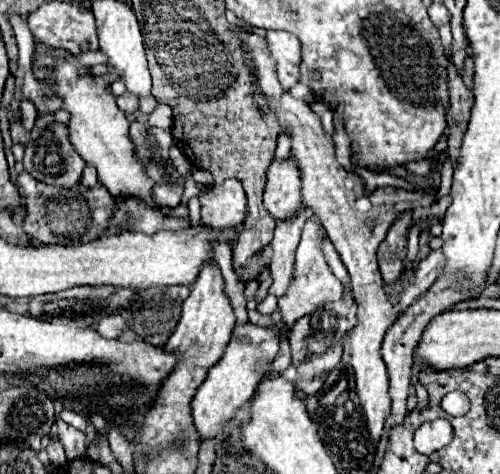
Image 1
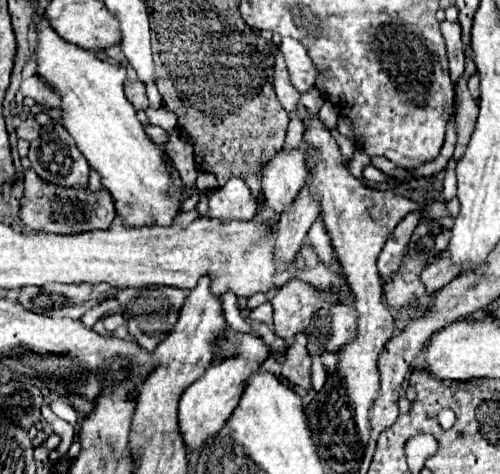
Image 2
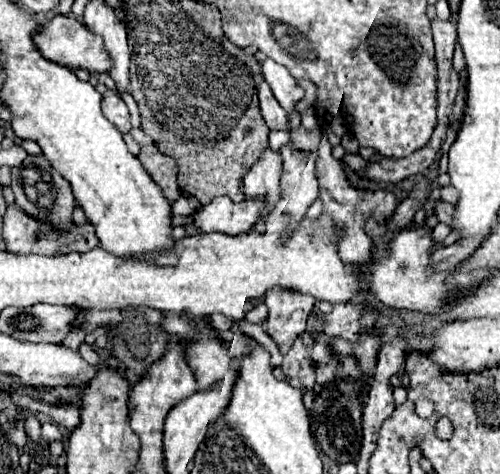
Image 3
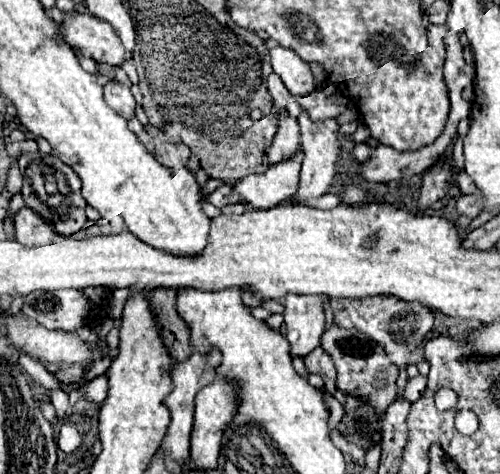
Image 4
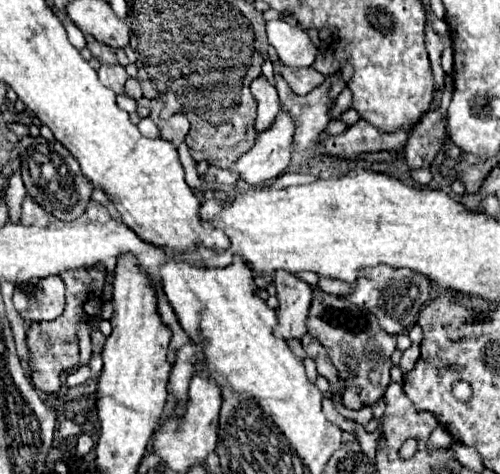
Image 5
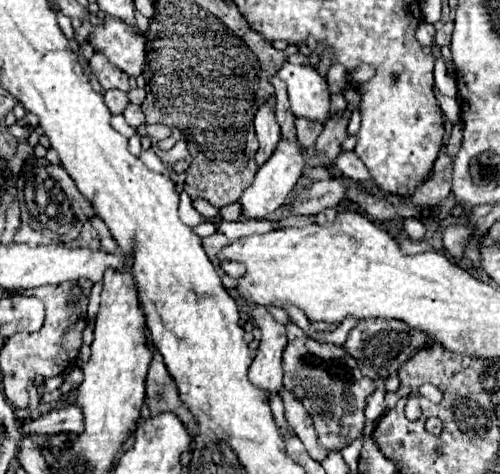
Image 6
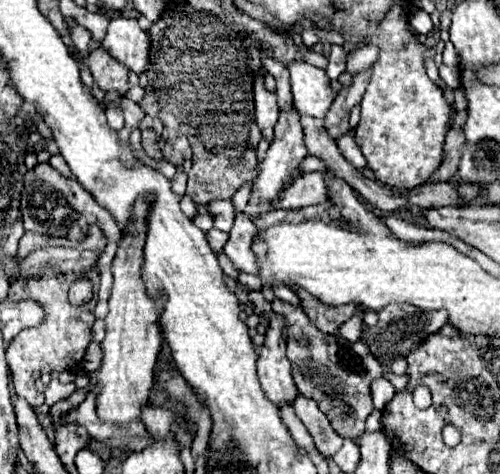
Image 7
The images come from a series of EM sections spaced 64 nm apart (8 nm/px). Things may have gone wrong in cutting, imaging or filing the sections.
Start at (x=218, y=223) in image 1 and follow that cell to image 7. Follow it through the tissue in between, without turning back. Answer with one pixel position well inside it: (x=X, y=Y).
(x=284, y=161)

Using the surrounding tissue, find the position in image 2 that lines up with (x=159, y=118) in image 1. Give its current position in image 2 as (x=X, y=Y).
(x=165, y=115)

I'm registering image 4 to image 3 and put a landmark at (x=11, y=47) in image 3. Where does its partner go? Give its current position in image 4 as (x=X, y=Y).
(x=15, y=38)

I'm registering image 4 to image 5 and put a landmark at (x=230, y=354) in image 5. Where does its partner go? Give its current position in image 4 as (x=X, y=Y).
(x=237, y=374)

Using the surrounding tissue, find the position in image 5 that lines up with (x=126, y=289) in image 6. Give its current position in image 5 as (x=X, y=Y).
(x=141, y=264)

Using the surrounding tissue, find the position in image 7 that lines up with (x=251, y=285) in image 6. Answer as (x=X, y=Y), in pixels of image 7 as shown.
(x=255, y=277)

